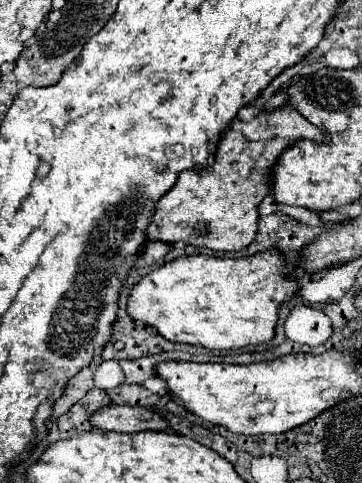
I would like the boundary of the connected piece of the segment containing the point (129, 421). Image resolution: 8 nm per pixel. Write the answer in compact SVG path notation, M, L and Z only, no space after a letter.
M110 404L98 410L90 418L94 430L112 430L112 432L142 432L142 430L170 430L170 424L148 408L138 406L116 406Z

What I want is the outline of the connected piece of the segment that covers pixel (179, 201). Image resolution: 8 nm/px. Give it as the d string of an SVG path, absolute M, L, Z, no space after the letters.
M286 104L284 108L276 108L274 112L260 112L248 122L234 118L230 128L222 134L216 162L198 172L194 170L180 172L176 186L166 194L166 198L160 198L160 202L156 204L152 226L148 226L148 238L170 242L170 244L184 242L192 246L206 246L206 248L224 250L224 252L244 250L246 246L252 244L256 236L258 220L260 220L258 206L272 190L272 170L280 154L298 140L324 142L324 134L314 124L310 124L302 114L298 114L298 110L294 110L290 104Z

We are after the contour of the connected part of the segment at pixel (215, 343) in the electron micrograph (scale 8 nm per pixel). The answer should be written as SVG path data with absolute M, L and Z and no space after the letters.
M276 248L242 258L216 258L200 254L176 258L146 274L130 294L128 314L136 322L142 320L146 326L156 326L156 330L172 342L186 342L208 350L232 350L270 342L274 338L280 306L286 304L298 290L300 282L290 278L286 272L286 258Z

